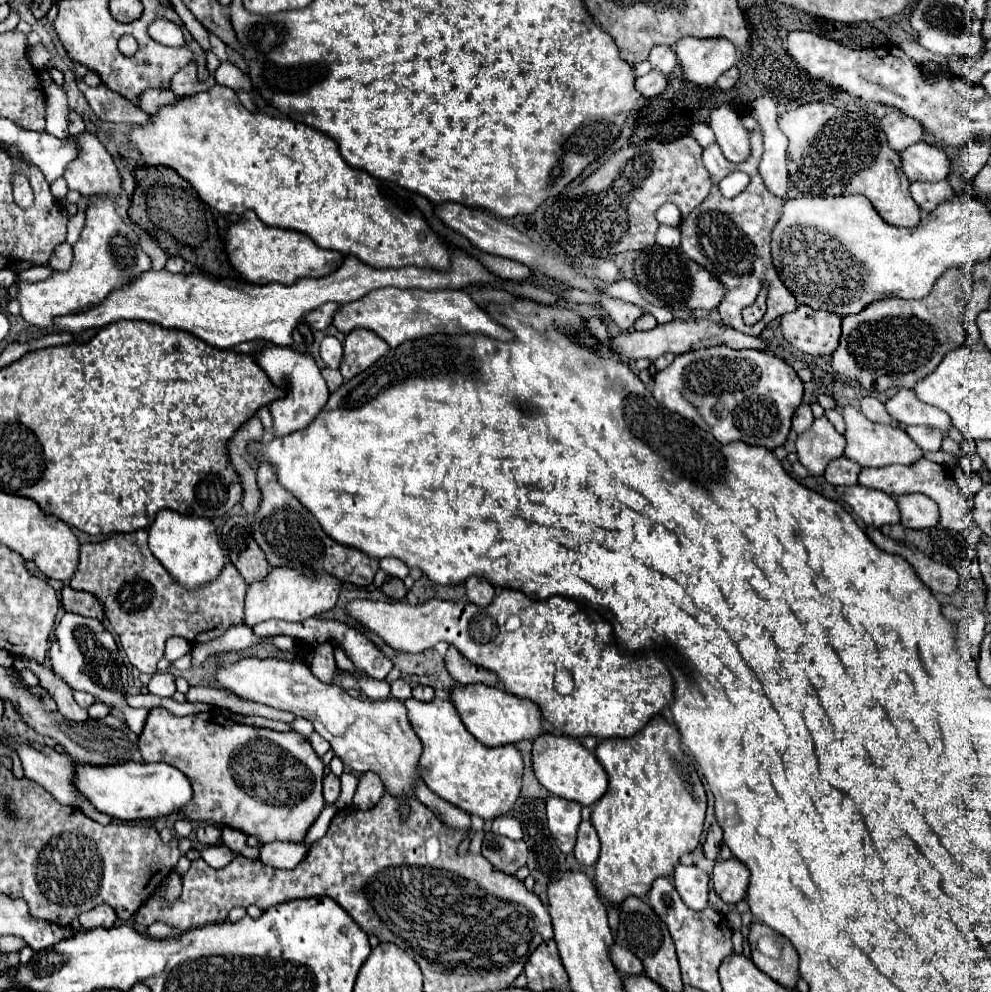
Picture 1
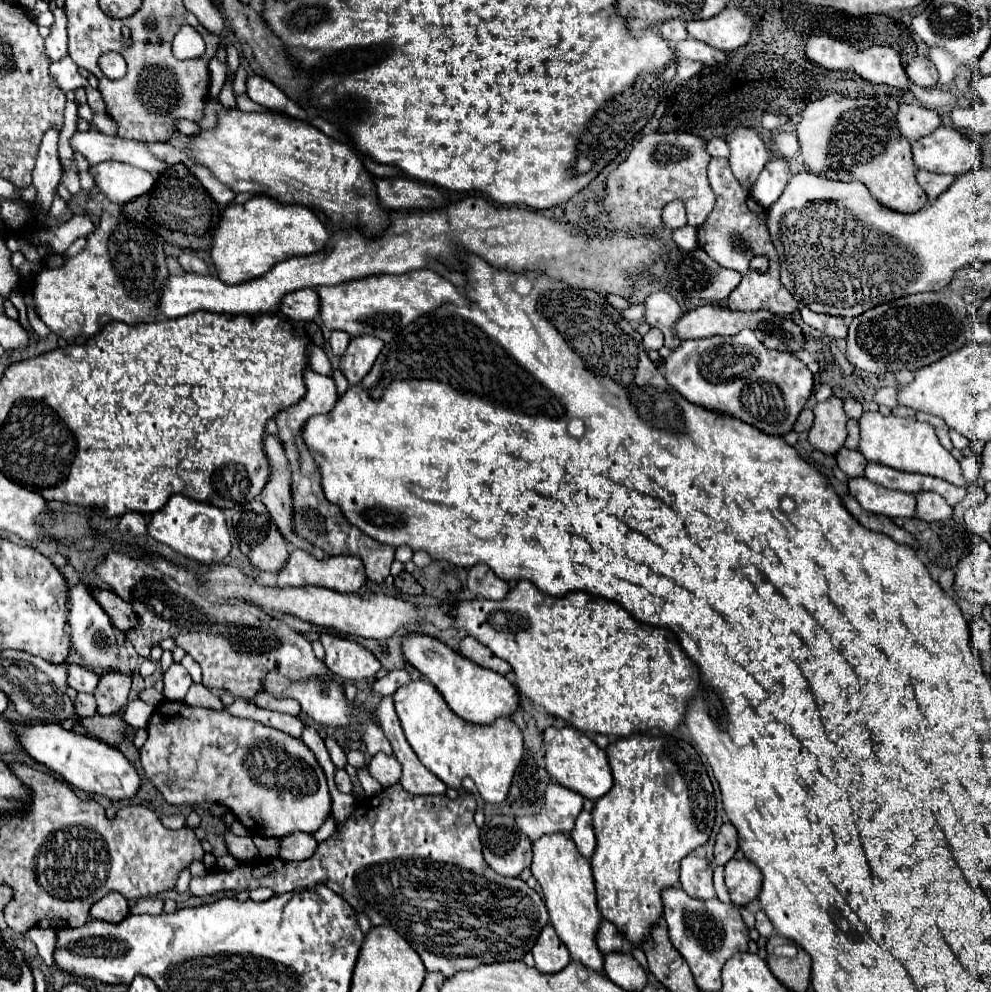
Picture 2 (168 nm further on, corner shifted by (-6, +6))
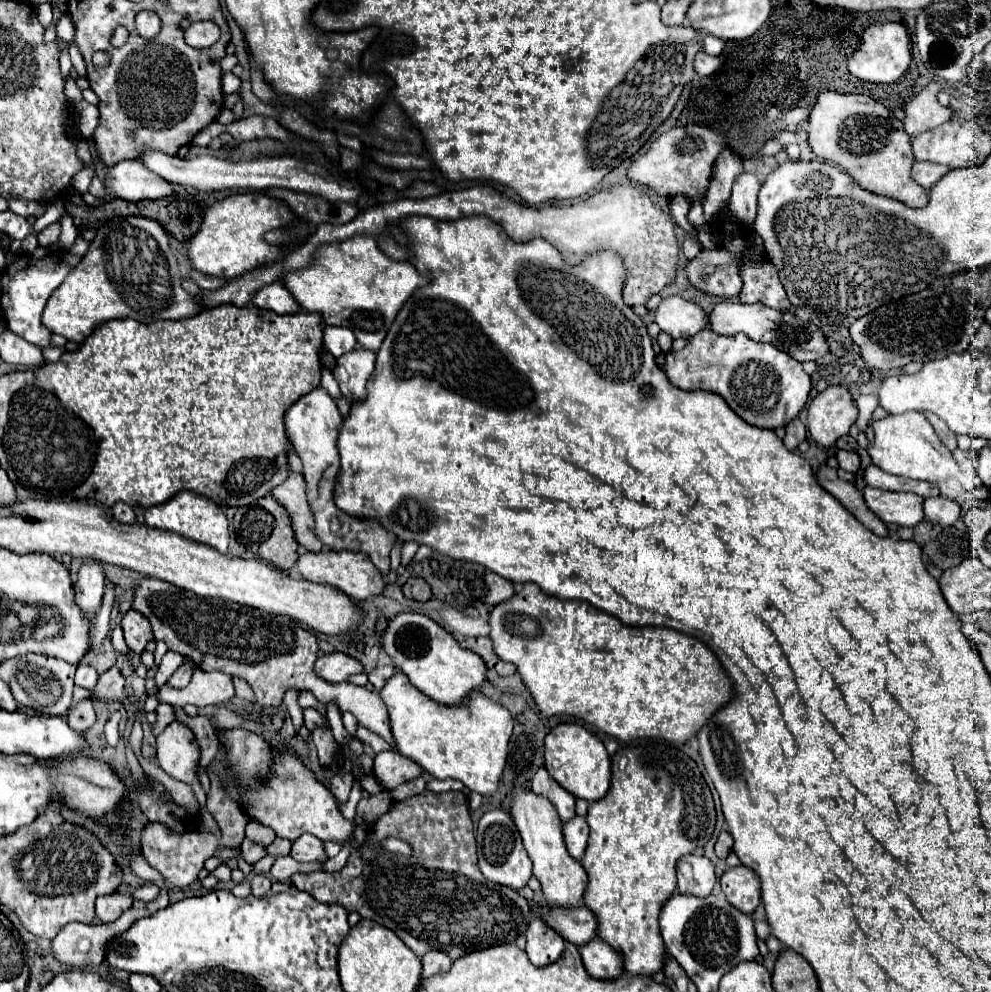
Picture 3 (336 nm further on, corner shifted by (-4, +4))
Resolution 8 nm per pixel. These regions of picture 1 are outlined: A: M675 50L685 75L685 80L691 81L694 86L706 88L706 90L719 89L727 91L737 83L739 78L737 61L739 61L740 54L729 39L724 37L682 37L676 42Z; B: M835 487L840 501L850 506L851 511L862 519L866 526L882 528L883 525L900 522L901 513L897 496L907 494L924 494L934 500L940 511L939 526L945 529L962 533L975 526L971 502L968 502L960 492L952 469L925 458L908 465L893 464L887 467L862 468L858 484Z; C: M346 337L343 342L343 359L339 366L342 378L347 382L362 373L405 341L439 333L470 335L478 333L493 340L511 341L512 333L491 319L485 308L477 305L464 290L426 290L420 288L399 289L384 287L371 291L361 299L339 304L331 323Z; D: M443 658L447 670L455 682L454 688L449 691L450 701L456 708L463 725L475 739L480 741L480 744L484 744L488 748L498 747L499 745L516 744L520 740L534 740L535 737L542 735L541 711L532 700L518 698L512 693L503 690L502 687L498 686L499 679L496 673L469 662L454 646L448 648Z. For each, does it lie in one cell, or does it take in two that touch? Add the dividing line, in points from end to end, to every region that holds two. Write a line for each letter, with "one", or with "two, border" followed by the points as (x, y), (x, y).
A: two, border (736, 66), (732, 65), (715, 81), (717, 88)
B: two, border (858, 484), (883, 490), (896, 496)
C: two, border (345, 335), (355, 328), (367, 328), (391, 347)
D: two, border (455, 683), (457, 682), (461, 685), (480, 682), (497, 686)

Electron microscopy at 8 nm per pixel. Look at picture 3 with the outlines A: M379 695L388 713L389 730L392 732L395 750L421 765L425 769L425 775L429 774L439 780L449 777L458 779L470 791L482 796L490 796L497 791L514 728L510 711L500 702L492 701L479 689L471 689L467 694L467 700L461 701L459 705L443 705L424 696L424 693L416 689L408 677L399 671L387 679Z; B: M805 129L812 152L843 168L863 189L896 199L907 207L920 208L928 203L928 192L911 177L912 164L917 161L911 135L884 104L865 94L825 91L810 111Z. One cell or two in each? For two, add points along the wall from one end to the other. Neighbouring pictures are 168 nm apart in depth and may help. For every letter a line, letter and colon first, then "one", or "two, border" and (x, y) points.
A: one
B: one

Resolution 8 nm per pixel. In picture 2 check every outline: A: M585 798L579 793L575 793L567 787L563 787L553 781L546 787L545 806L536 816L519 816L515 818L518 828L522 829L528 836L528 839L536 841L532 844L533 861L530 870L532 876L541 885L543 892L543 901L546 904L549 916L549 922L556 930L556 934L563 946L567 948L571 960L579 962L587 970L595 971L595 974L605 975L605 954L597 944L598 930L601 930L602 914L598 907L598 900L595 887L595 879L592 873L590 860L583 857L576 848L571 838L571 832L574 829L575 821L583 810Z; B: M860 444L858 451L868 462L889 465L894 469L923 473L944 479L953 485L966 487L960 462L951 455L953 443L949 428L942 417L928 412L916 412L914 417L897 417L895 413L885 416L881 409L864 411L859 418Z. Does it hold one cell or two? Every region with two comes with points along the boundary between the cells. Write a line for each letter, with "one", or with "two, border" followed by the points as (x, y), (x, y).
A: two, border (570, 836), (562, 832), (543, 833), (535, 840)
B: two, border (915, 418), (927, 422), (933, 428), (937, 440), (949, 452)

